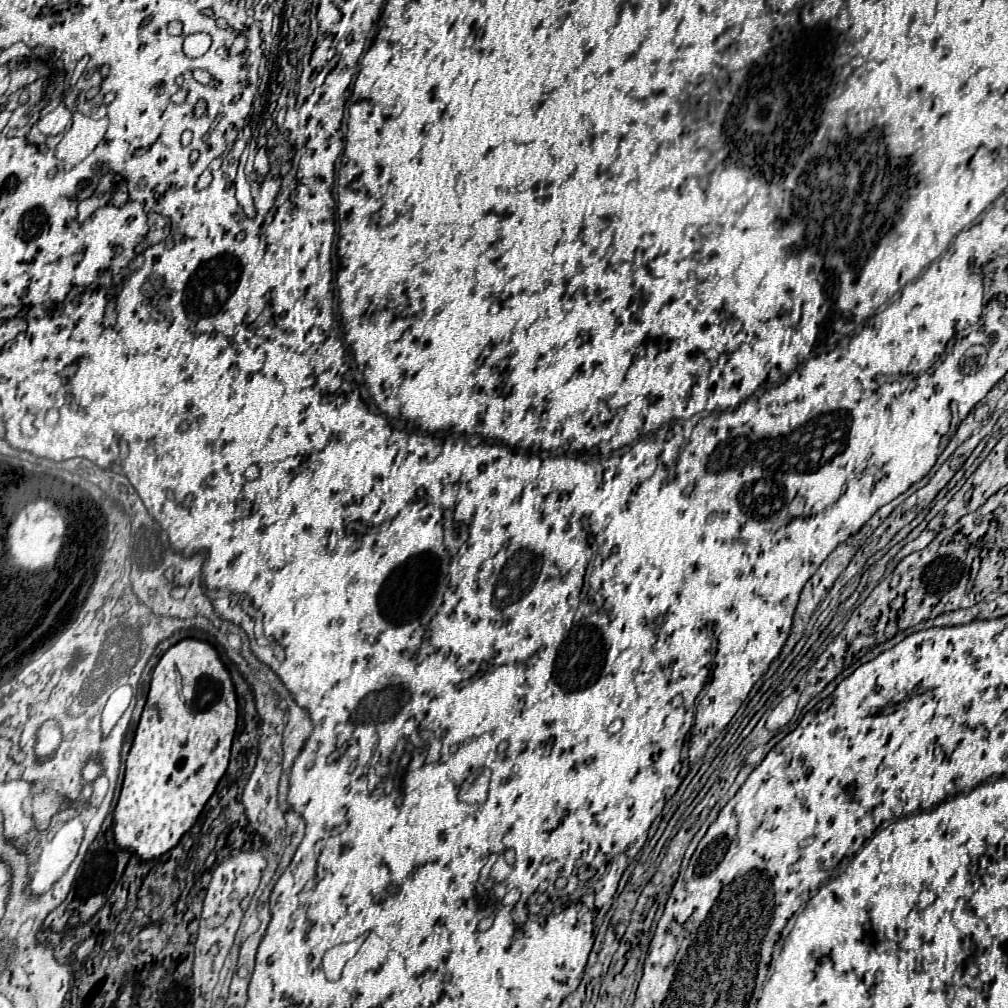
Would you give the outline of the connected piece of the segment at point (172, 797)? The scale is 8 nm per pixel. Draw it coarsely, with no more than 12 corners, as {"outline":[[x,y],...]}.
{"outline":[[208,642],[164,652],[114,838],[150,860],[226,772],[238,704]]}

